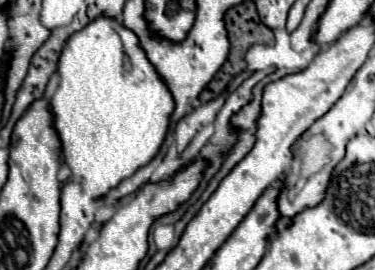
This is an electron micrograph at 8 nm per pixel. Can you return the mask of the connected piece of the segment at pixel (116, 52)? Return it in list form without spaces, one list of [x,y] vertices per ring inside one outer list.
[[[97,17],[69,37],[57,71],[61,75],[61,83],[51,97],[51,111],[55,115],[55,129],[63,143],[63,157],[71,167],[73,177],[83,185],[83,191],[91,197],[101,197],[157,155],[175,103],[165,83],[155,75],[155,67],[147,63],[137,35],[109,17]]]

